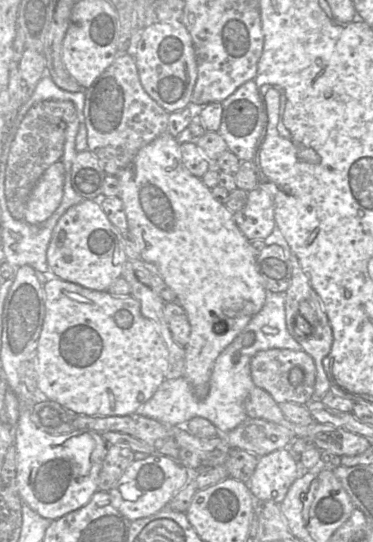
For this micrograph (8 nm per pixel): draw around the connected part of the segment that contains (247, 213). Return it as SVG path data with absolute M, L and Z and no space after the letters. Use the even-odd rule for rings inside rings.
M262 188L248 191L245 206L233 214L233 218L249 240L265 240L276 229L274 203Z

